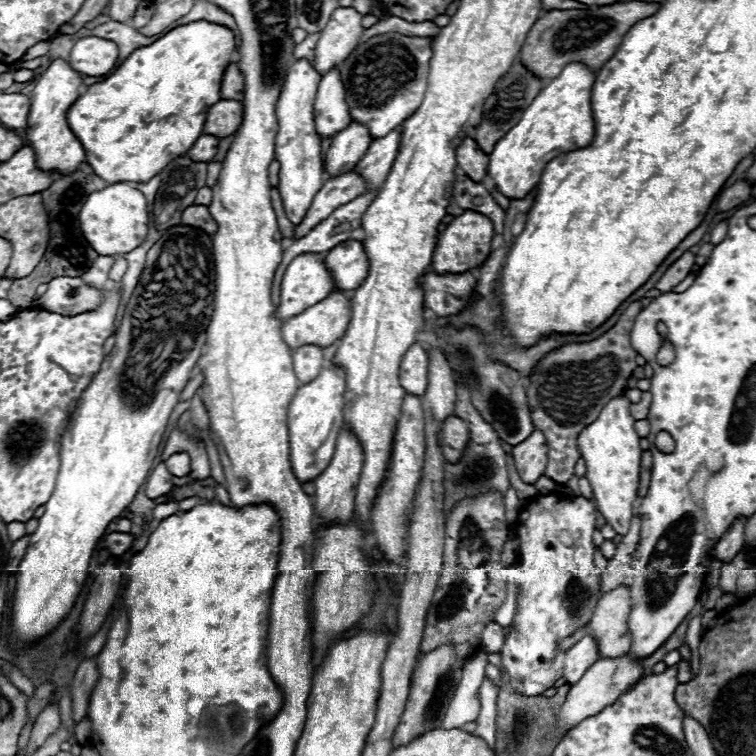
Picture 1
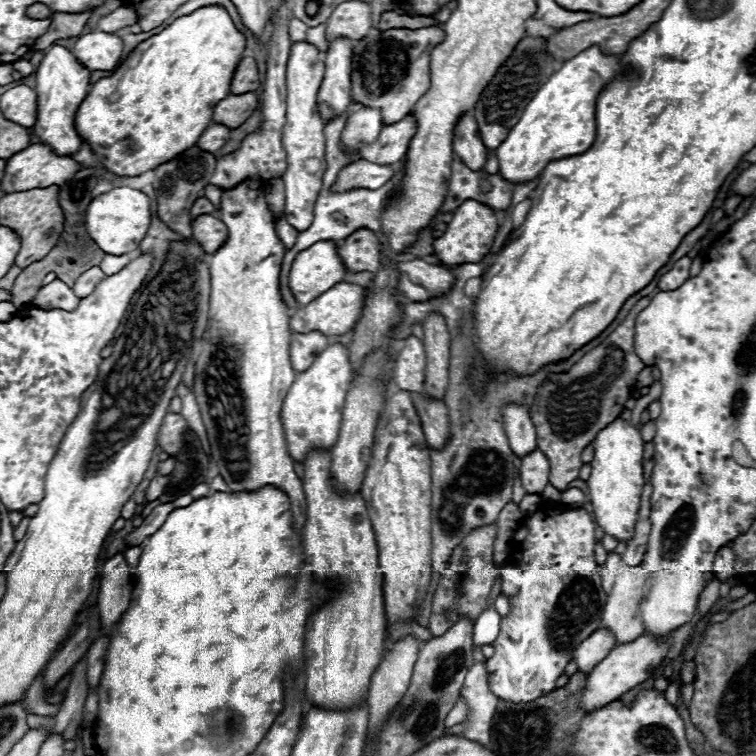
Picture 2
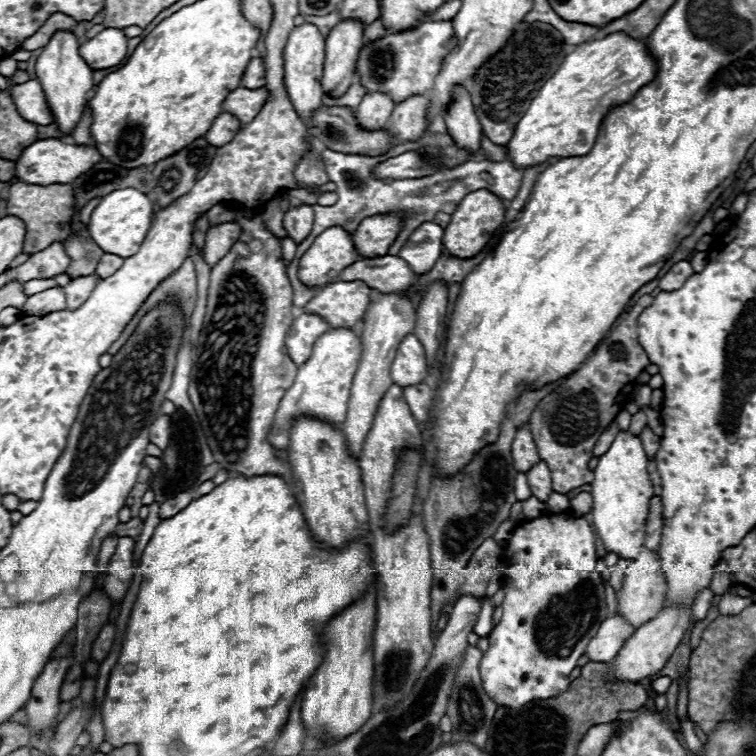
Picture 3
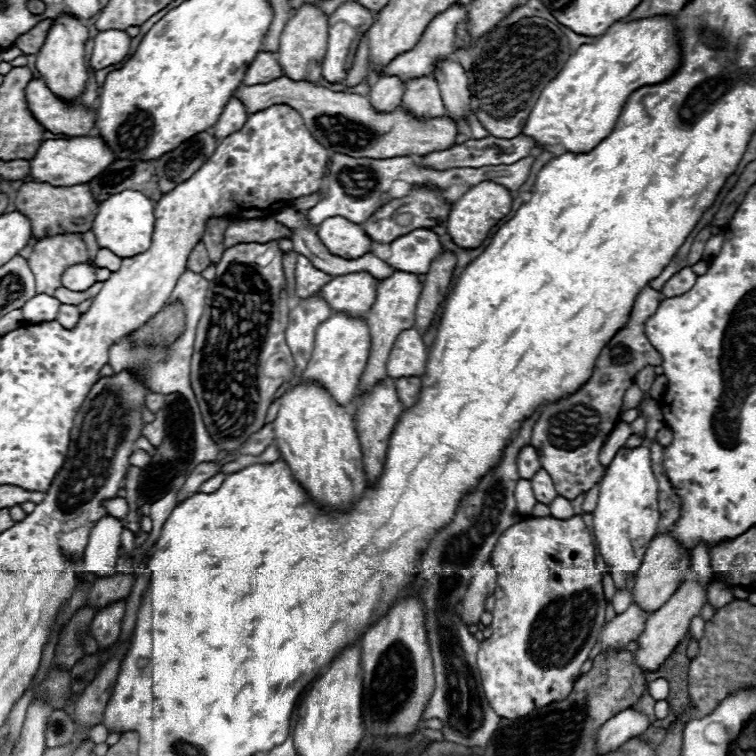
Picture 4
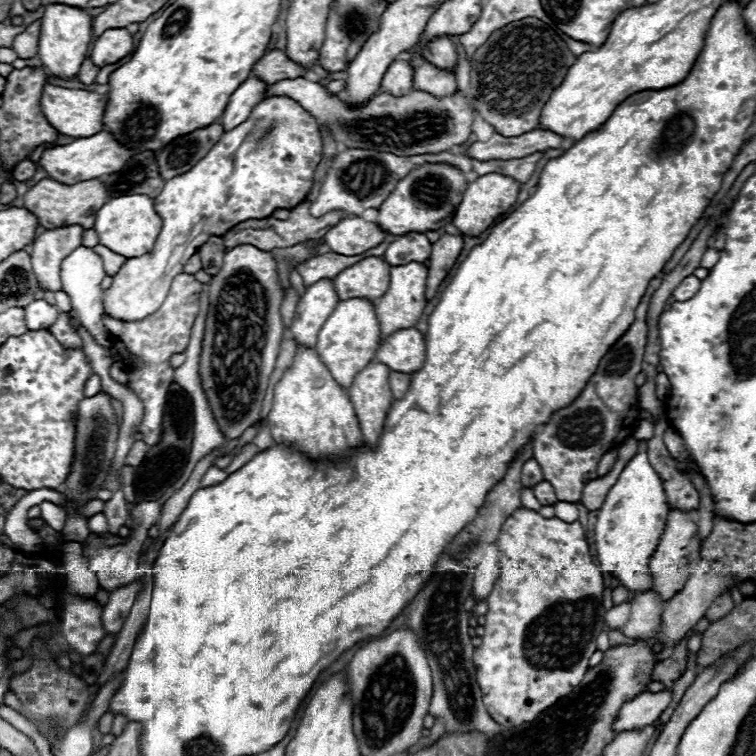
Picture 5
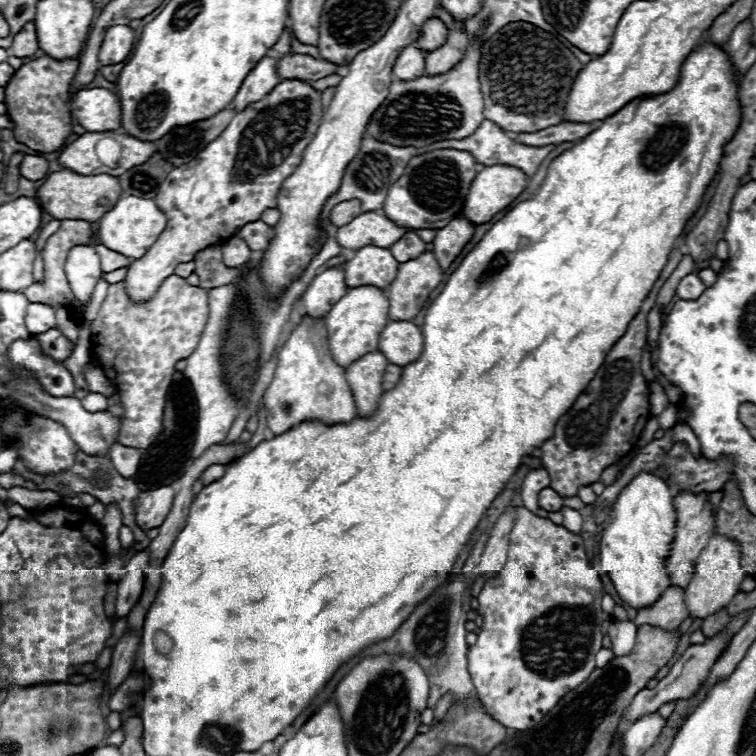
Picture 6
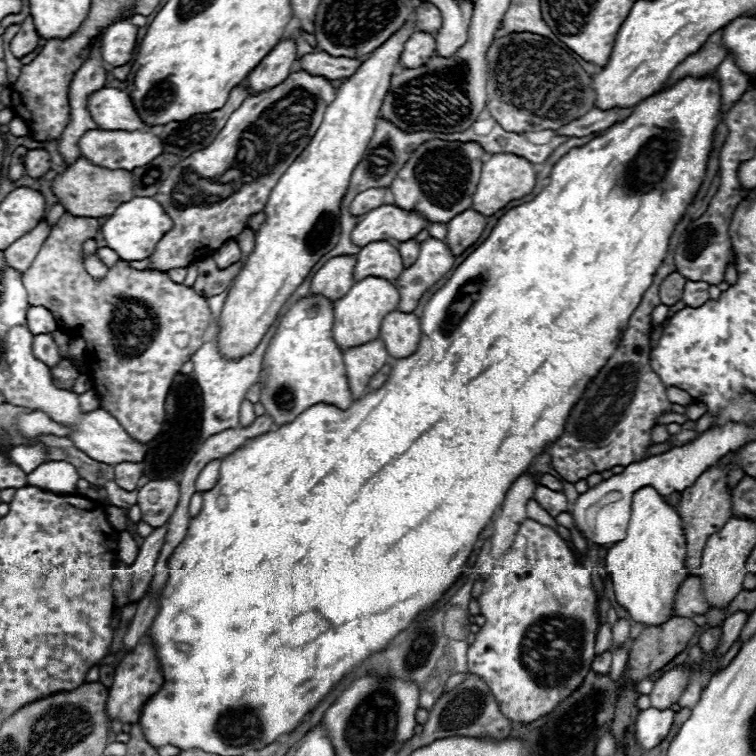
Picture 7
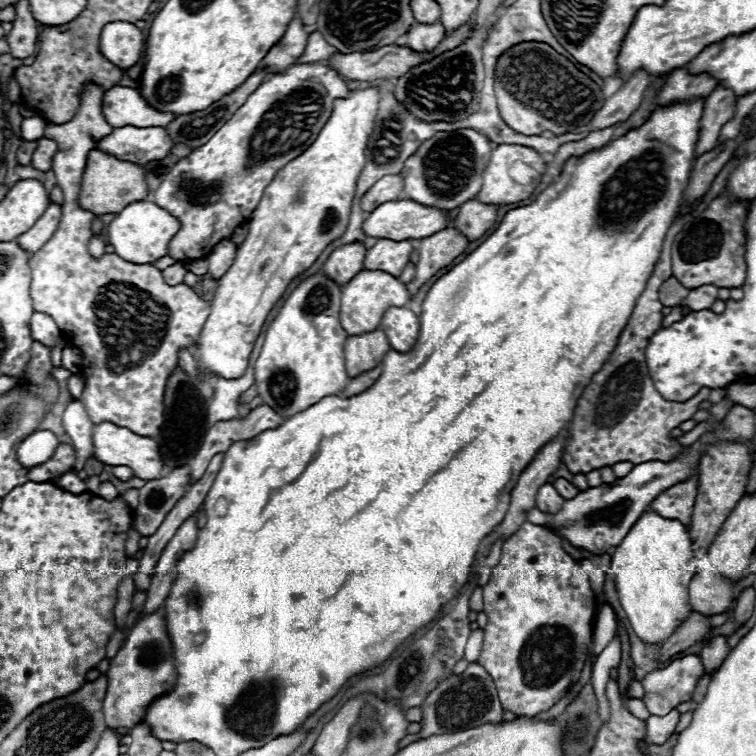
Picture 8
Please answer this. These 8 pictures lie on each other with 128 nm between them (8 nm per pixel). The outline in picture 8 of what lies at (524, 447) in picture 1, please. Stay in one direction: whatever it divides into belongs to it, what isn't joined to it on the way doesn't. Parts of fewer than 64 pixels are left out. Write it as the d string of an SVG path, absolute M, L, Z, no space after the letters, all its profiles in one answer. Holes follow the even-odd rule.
M544 484L540 486L538 494L536 494L536 508L546 512L546 514L556 514L558 510L562 510L564 506L564 498L556 492L556 488L552 484Z

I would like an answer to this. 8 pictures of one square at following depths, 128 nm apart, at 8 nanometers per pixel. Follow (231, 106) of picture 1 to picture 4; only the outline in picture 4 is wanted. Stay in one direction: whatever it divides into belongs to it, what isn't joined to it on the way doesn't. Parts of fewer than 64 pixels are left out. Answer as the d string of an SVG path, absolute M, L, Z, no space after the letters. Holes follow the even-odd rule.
M280 76L266 84L240 86L234 92L234 96L242 98L248 116L272 104L292 106L302 114L310 134L314 134L314 138L318 138L318 142L322 142L322 146L330 154L340 152L354 158L394 158L408 154L422 156L432 150L446 150L454 146L454 138L458 134L458 124L448 120L446 116L418 122L412 116L408 116L402 108L396 108L388 114L376 114L368 102L368 96L330 92L304 80L294 82L286 76Z

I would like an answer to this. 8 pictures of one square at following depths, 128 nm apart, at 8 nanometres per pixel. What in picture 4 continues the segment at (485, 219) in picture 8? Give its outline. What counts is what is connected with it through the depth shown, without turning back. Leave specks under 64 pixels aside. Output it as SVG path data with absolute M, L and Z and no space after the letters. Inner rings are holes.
M450 252L440 254L432 262L432 266L426 274L422 294L420 294L420 300L418 300L418 308L416 308L416 330L420 334L426 334L426 330L432 326L434 316L436 316L442 300L446 298L448 290L450 290L454 264L456 264L454 254L450 254Z

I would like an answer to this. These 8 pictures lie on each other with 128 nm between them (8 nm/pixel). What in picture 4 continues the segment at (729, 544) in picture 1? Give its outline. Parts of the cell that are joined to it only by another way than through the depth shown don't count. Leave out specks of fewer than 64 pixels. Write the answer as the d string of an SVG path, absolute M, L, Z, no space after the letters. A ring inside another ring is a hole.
M712 580L710 582L710 586L708 586L708 602L714 608L722 608L732 600L734 600L734 596L732 596L732 590L730 590L730 586L726 582L722 582L722 580Z

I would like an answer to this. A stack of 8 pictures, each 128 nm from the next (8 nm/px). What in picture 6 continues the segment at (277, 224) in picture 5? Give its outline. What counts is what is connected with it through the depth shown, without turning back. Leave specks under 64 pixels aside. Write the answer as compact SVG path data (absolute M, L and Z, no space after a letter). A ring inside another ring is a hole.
M350 200L350 202L342 202L342 204L334 206L330 216L328 216L328 220L334 226L344 226L346 222L350 222L350 218L356 218L358 214L362 214L360 202L358 200ZM262 220L248 222L246 226L242 226L242 230L234 232L234 238L242 238L252 250L260 250L260 252L264 252L268 248L268 244L274 236L276 236L274 226L268 226Z

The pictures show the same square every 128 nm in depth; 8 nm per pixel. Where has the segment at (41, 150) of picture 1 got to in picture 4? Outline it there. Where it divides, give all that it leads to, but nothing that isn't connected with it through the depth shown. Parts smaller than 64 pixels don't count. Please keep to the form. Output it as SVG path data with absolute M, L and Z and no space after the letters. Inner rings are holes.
M62 14L54 20L54 24L44 40L44 46L38 52L36 70L40 72L46 86L50 86L50 90L64 102L76 102L80 98L80 94L86 90L88 70L84 64L84 44L88 38L90 38L88 30L76 18Z

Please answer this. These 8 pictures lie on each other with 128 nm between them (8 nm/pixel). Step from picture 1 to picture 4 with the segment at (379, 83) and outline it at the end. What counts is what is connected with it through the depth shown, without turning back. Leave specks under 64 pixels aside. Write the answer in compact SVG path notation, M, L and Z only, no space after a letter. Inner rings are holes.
M452 4L448 10L434 16L434 20L428 24L422 38L418 40L418 44L412 50L398 54L390 64L386 64L380 70L380 74L398 74L398 78L402 78L402 82L410 82L410 80L422 78L422 76L434 76L438 62L442 62L442 58L448 58L450 54L454 54L454 50L462 48L464 38L466 38L466 20L468 20L466 8Z

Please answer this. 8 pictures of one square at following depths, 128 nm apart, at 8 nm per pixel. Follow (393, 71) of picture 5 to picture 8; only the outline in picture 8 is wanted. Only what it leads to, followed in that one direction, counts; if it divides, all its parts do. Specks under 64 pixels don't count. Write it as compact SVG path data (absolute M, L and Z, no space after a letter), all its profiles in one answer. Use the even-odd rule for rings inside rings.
M440 22L418 24L418 26L410 28L406 36L408 36L406 46L410 46L410 50L418 50L418 54L424 54L426 50L434 50L434 46L438 46L438 42L442 42L442 38L446 38L446 30Z

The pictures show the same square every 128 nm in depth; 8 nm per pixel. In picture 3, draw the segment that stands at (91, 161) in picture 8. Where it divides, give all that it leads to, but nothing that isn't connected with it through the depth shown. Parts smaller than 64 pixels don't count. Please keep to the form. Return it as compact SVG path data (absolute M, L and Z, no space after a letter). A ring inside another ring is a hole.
M24 182L12 184L8 192L6 212L26 222L24 254L32 256L36 252L42 252L46 246L54 242L64 242L70 236L72 208L74 208L74 194L70 184L50 184L50 186L36 186L36 184L24 184Z

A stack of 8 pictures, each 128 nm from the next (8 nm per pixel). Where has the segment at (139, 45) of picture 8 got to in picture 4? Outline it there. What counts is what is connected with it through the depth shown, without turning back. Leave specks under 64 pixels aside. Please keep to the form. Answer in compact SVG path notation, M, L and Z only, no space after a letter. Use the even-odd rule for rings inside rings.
M104 30L94 38L94 50L90 56L90 66L102 70L110 64L118 64L128 56L130 36L124 30Z

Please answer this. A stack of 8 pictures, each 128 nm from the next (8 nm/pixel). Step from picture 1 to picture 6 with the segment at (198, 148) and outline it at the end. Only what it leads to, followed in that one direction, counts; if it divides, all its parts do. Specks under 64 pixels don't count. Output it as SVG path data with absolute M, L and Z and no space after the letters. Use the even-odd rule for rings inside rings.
M262 58L256 68L246 76L246 80L242 82L238 94L234 96L232 104L236 112L242 112L246 106L262 100L266 94L270 94L270 90L278 84L278 76L276 76L276 60L274 58Z

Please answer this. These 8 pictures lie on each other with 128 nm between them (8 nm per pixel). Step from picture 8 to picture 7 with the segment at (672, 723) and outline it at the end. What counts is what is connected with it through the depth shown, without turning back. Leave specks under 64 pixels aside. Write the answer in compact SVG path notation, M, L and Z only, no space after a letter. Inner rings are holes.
M654 708L642 710L634 722L636 744L644 750L654 748L666 738L666 734L672 728L672 722L674 722L672 710L654 710Z

